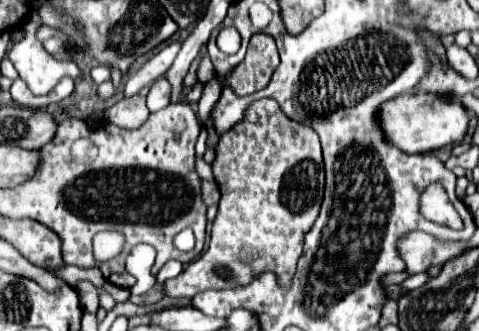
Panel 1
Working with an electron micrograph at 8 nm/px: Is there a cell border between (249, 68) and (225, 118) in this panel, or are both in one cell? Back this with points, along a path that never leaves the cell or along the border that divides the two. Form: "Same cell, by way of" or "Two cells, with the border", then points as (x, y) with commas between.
Two cells, with the border (222, 85), (225, 86), (225, 88), (230, 88), (237, 96), (252, 97)

